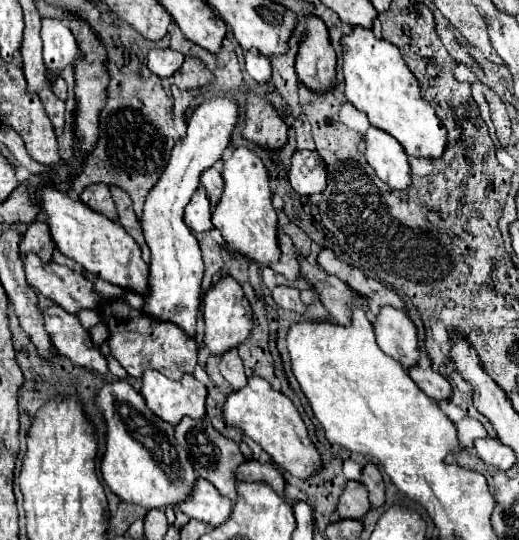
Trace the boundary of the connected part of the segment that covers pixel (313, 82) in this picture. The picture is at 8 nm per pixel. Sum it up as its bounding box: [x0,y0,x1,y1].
[296,16,336,92]

